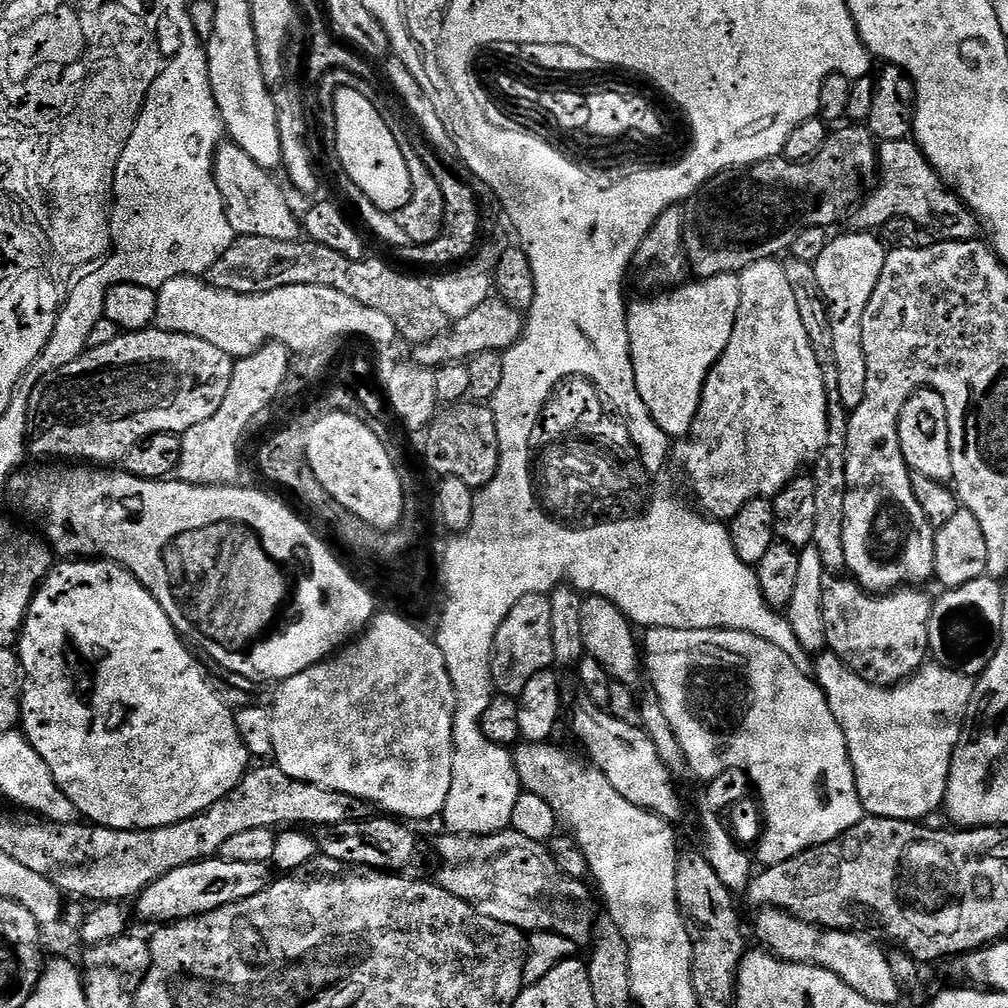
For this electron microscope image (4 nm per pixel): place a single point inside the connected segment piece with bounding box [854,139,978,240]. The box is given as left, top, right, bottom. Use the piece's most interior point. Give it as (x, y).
(909, 187)

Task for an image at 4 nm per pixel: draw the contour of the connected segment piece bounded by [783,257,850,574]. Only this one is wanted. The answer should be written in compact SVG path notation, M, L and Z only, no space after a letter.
M789 257L784 263L784 273L789 279L791 289L794 292L794 298L797 299L798 314L802 317L802 324L806 329L807 337L810 338L811 345L814 346L815 357L818 358L819 368L822 370L823 382L827 390L827 416L828 416L828 432L827 445L820 452L819 458L814 462L812 468L812 477L814 484L814 503L817 506L817 521L814 522L814 538L812 539L813 547L818 550L818 554L822 554L822 566L825 573L840 574L848 567L846 562L846 546L844 545L844 528L845 528L845 504L846 490L848 483L846 482L846 442L849 434L849 411L840 400L840 392L838 391L838 367L836 367L836 355L834 351L834 332L830 325L828 305L824 301L821 294L821 287L818 283L818 276L815 265L802 262L800 259Z

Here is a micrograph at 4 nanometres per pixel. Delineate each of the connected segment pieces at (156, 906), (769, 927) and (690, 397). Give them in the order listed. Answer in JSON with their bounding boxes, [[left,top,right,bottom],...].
[[140,858,273,926],[756,908,901,1006],[627,274,740,438]]

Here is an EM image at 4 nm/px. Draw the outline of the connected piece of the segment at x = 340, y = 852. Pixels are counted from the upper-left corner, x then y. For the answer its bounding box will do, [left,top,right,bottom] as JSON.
[318,818,416,873]

